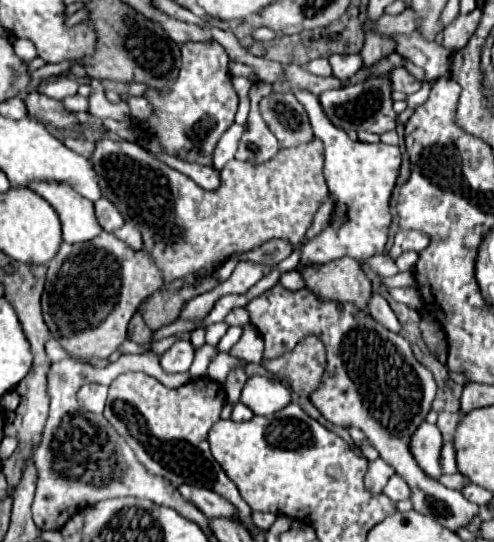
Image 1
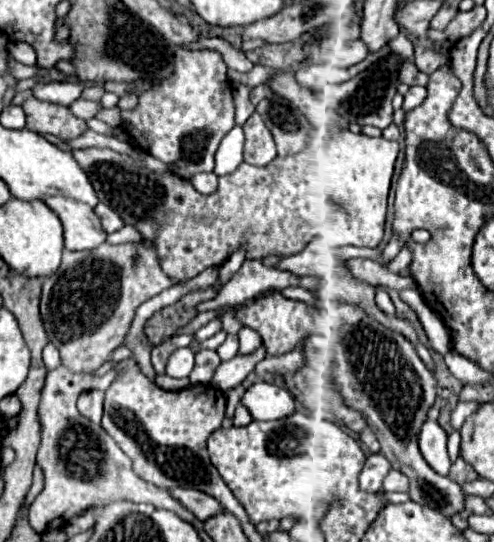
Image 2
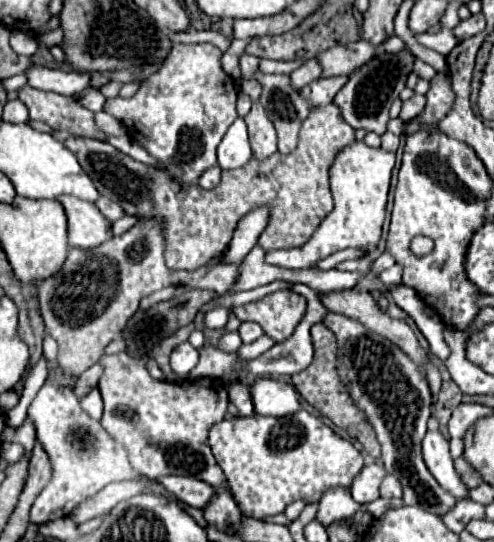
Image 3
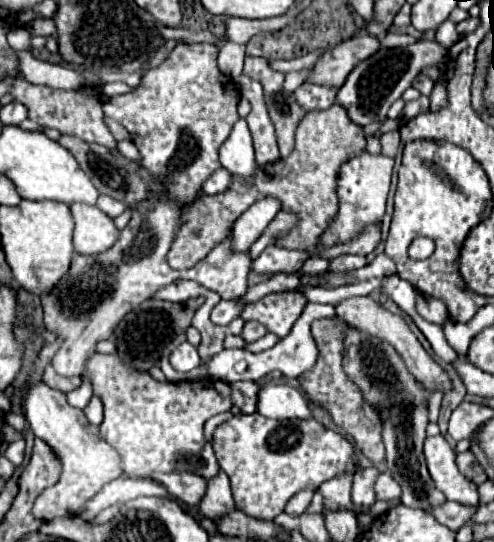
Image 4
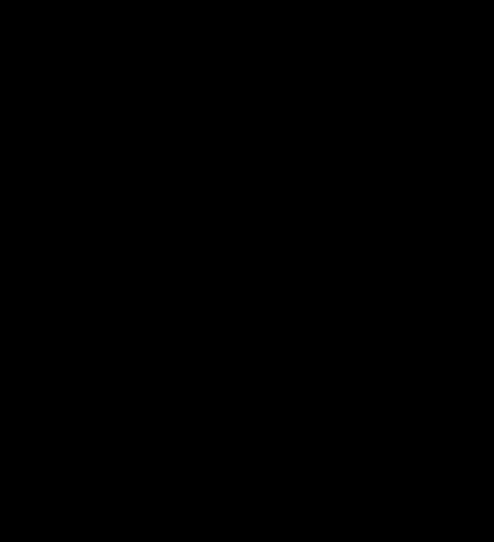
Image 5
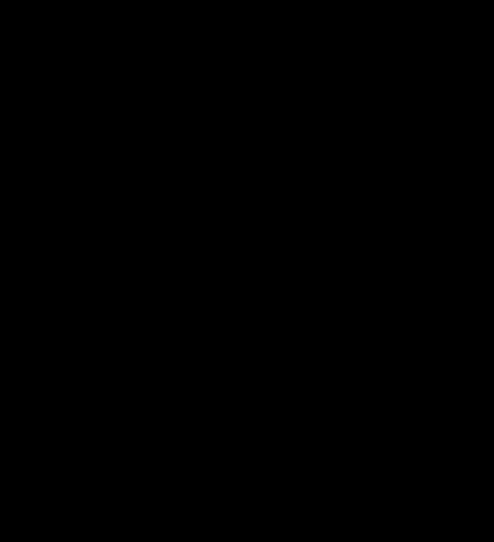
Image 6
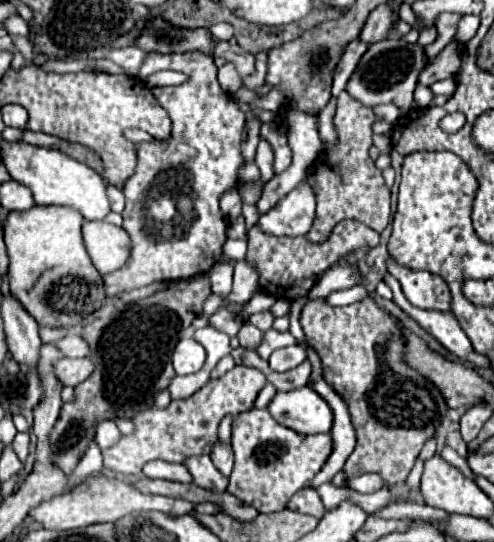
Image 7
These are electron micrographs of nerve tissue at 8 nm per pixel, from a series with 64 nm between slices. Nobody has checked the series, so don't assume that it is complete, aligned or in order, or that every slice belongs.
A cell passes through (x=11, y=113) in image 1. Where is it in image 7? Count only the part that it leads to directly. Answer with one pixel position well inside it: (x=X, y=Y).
(x=15, y=116)

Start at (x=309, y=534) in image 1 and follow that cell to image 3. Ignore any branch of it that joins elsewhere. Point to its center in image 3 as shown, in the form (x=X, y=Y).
(x=261, y=533)

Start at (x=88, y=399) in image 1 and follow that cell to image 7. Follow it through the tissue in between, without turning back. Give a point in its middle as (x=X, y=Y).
(x=106, y=433)

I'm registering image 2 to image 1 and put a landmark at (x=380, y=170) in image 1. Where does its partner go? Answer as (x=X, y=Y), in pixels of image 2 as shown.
(x=381, y=163)

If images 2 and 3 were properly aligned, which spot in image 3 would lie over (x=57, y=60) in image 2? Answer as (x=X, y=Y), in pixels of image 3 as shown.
(x=58, y=53)

